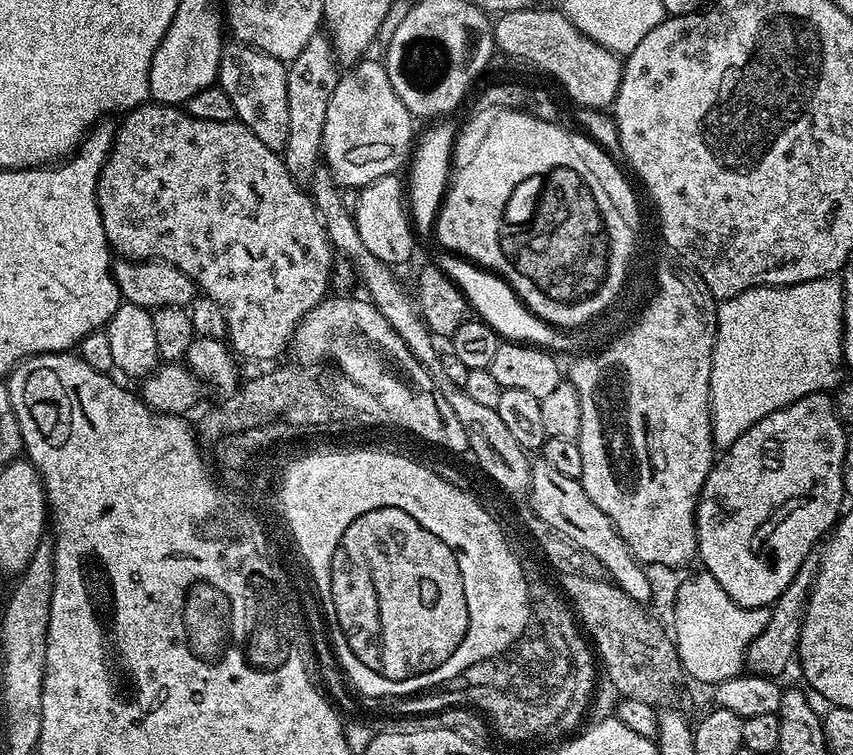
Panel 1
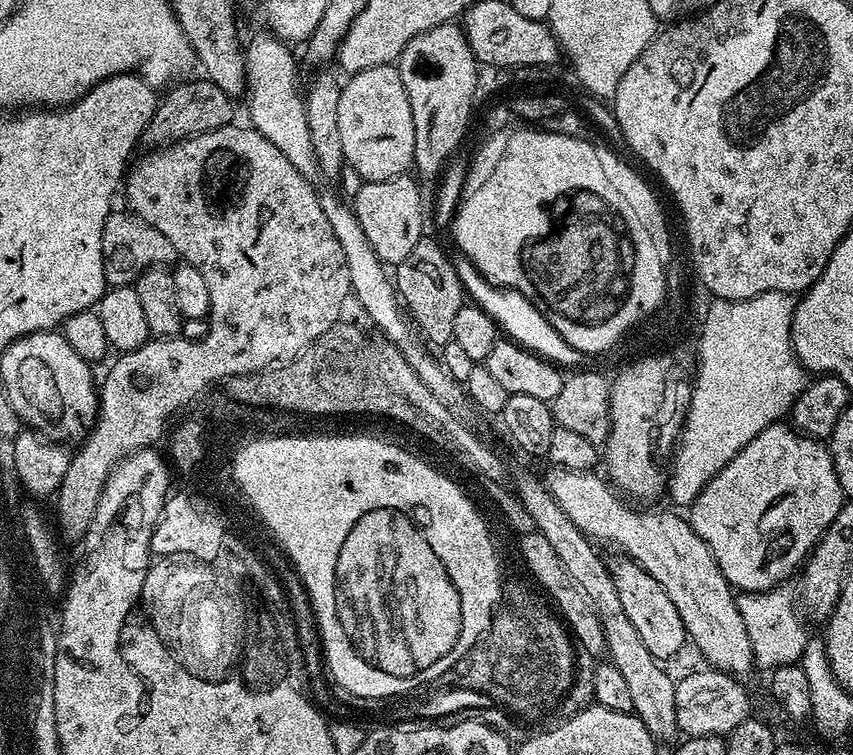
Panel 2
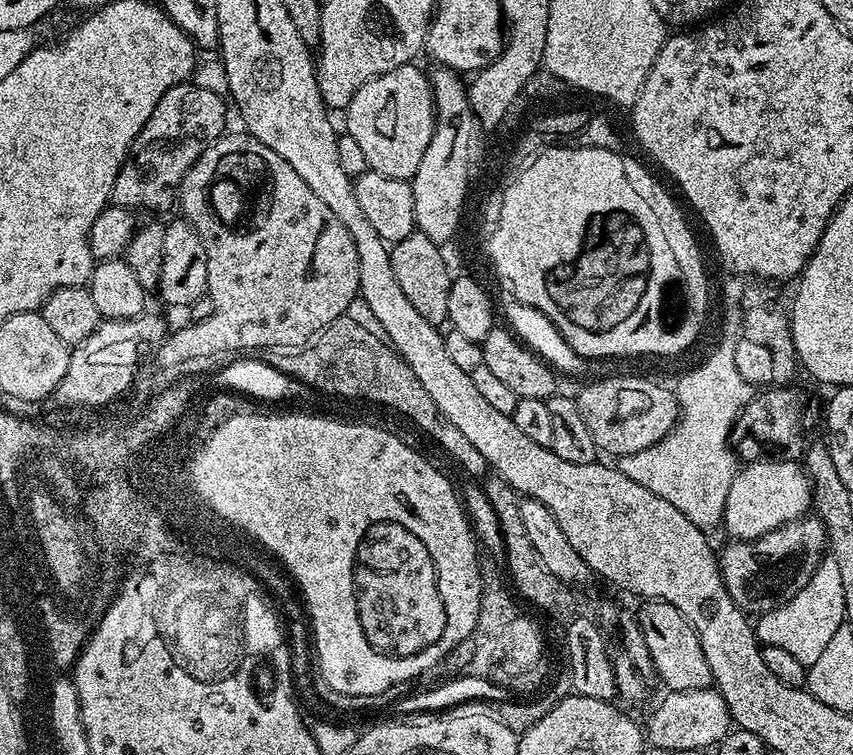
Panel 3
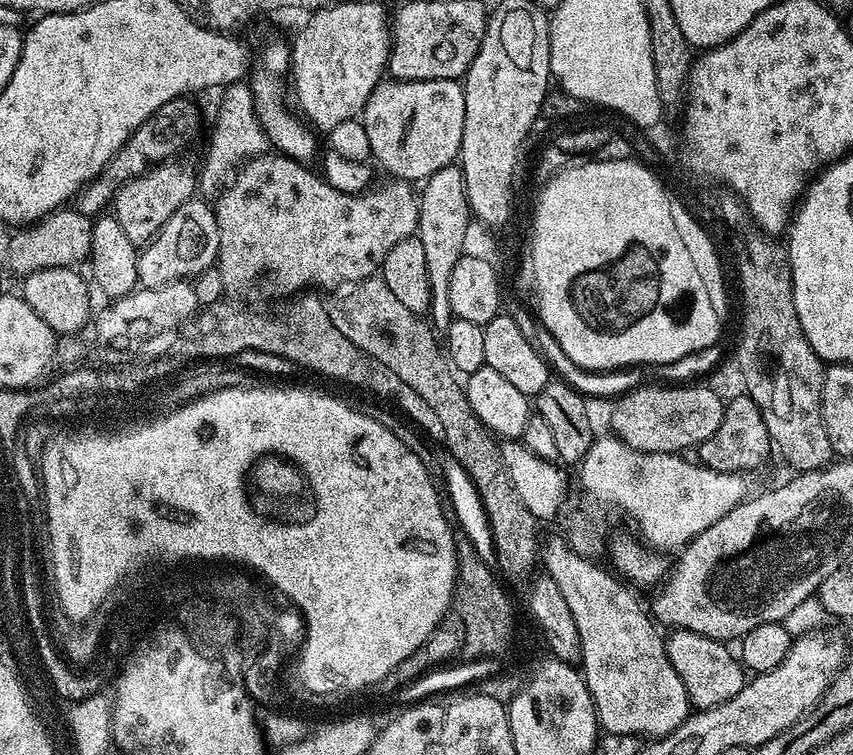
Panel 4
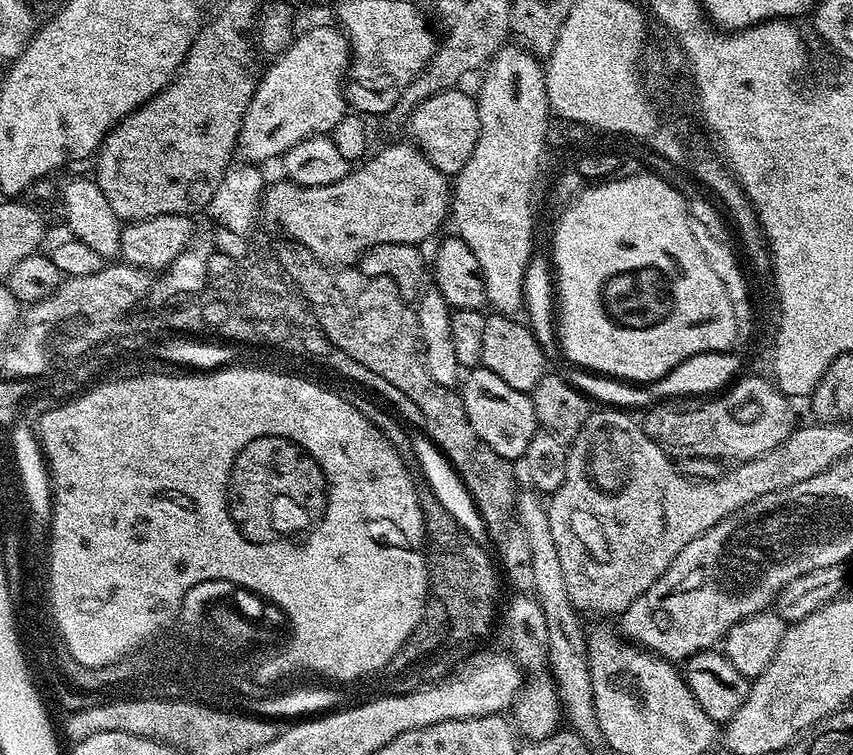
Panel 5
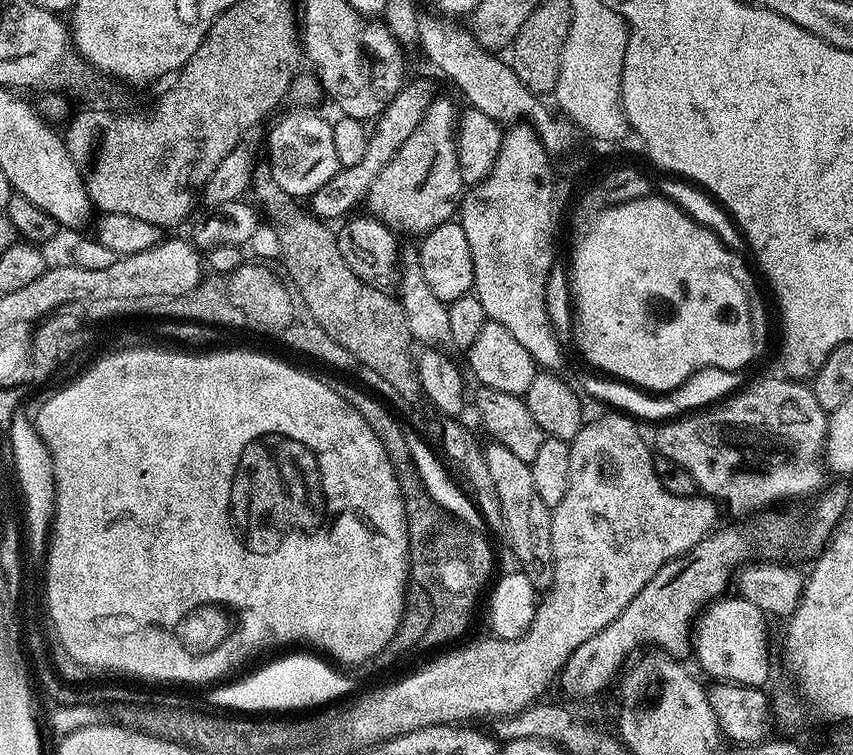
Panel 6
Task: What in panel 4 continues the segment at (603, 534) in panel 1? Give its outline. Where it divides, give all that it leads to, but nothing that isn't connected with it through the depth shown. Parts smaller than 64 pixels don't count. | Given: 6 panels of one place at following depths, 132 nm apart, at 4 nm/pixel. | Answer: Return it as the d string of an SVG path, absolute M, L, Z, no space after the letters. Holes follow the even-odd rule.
M677 628L666 636L670 666L682 678L686 686L688 703L693 709L713 708L725 704L734 694L738 694L745 686L746 672L739 659L734 655L727 643L711 640L702 634L694 634L690 630Z

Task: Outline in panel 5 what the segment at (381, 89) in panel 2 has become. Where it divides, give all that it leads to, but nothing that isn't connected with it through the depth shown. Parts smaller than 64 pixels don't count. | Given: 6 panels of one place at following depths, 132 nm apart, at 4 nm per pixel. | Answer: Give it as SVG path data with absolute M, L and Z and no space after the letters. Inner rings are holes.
M459 87L447 88L445 92L426 98L406 121L416 147L426 154L426 158L439 172L449 178L457 176L462 166L470 162L470 154L474 154L480 133L476 101L471 95L468 97L460 91Z

